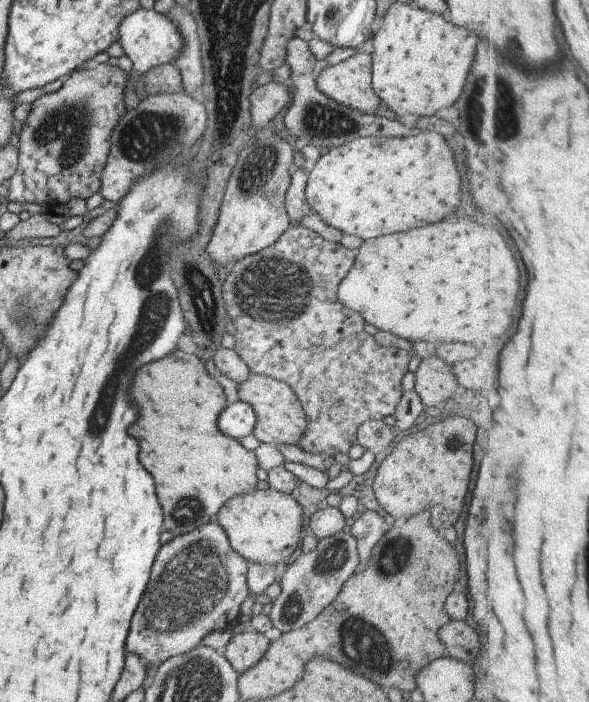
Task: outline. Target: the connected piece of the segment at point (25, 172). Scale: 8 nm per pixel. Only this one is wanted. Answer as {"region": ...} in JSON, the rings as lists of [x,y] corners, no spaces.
{"region":[[[90,63],[85,68],[75,69],[67,79],[61,84],[61,86],[55,90],[55,92],[45,93],[36,98],[29,107],[29,112],[22,124],[19,134],[19,148],[17,166],[14,173],[8,178],[9,189],[7,200],[8,202],[34,202],[35,204],[53,206],[55,203],[61,203],[65,205],[71,196],[86,199],[94,192],[100,190],[100,174],[102,173],[104,164],[106,163],[106,156],[109,150],[110,134],[113,127],[118,123],[121,115],[125,113],[124,108],[124,89],[126,88],[125,82],[129,80],[129,73],[121,70],[118,65],[109,65],[109,63]]]}

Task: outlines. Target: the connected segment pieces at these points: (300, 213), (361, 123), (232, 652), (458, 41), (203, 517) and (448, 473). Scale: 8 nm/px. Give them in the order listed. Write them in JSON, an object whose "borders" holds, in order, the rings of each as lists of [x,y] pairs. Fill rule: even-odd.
{"borders":[[[[292,167],[290,172],[290,183],[284,194],[285,212],[291,224],[298,224],[311,213],[310,206],[304,197],[304,188],[309,176],[308,167]]],[[[293,35],[286,42],[285,52],[284,63],[289,68],[287,84],[292,93],[289,94],[291,104],[289,102],[287,105],[282,122],[285,130],[293,138],[297,138],[296,146],[309,144],[309,146],[330,151],[332,148],[351,142],[357,137],[408,136],[409,129],[403,126],[401,122],[395,120],[395,118],[387,120],[387,118],[377,114],[368,115],[326,97],[316,87],[316,79],[311,75],[315,59],[309,53],[307,43],[303,39]],[[391,121],[393,121],[393,124],[391,124]]],[[[248,628],[234,634],[222,649],[222,654],[238,674],[241,674],[263,656],[268,644],[269,641],[263,633]]],[[[394,1],[389,5],[385,16],[383,16],[383,21],[381,22],[379,30],[374,33],[371,39],[373,45],[373,52],[370,54],[371,86],[373,92],[379,97],[379,100],[383,102],[385,106],[389,106],[389,108],[391,108],[391,110],[393,110],[397,116],[407,116],[407,114],[431,116],[431,114],[435,114],[435,112],[437,112],[441,106],[443,106],[443,108],[451,106],[451,104],[457,100],[457,96],[459,96],[459,90],[461,90],[461,86],[463,86],[463,80],[465,80],[467,66],[469,66],[469,64],[471,64],[471,60],[473,60],[473,54],[475,54],[475,42],[477,42],[477,38],[475,38],[475,34],[473,34],[473,32],[469,32],[469,30],[465,30],[465,28],[459,28],[459,26],[453,26],[451,22],[443,20],[443,16],[439,16],[439,14],[425,10],[424,8],[419,8],[414,3],[410,6],[407,3],[400,1]]],[[[175,349],[173,350],[173,354],[169,354],[169,356],[165,356],[165,358],[159,358],[157,362],[149,362],[149,366],[141,366],[141,368],[135,370],[135,374],[133,374],[133,386],[129,386],[129,398],[131,398],[131,402],[141,402],[141,414],[139,414],[139,420],[131,426],[131,436],[135,436],[137,442],[139,442],[139,460],[141,460],[141,466],[151,474],[151,478],[153,478],[153,482],[155,482],[155,494],[157,494],[159,506],[161,506],[161,510],[163,510],[163,528],[167,528],[167,530],[173,532],[173,534],[185,534],[185,532],[193,530],[196,526],[213,521],[216,512],[228,498],[251,492],[255,488],[255,483],[258,480],[255,477],[255,470],[257,469],[255,454],[243,448],[239,440],[225,436],[218,429],[216,418],[227,402],[225,401],[221,386],[214,378],[211,378],[205,370],[202,359]]],[[[464,413],[454,417],[443,416],[439,422],[432,422],[425,428],[419,428],[415,433],[403,436],[376,469],[372,490],[380,507],[393,518],[400,516],[407,518],[439,504],[439,506],[445,506],[443,510],[447,512],[451,520],[453,516],[459,516],[465,494],[467,494],[469,474],[473,470],[471,466],[473,438],[475,438],[475,426],[468,414]]]]}

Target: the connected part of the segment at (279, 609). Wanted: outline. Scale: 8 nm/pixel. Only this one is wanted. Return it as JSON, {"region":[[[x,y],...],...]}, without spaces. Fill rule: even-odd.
{"region":[[[339,531],[318,539],[315,548],[301,553],[279,577],[280,592],[272,602],[268,617],[281,633],[301,628],[311,622],[340,591],[342,584],[358,566],[356,540],[349,532]]]}

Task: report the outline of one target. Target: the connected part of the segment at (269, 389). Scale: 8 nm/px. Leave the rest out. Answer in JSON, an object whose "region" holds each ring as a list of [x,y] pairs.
{"region":[[[249,373],[237,387],[237,396],[240,401],[245,401],[253,409],[256,421],[252,435],[260,442],[277,446],[278,444],[293,444],[304,433],[306,416],[295,394],[289,390],[287,384],[276,378],[265,375]]]}

